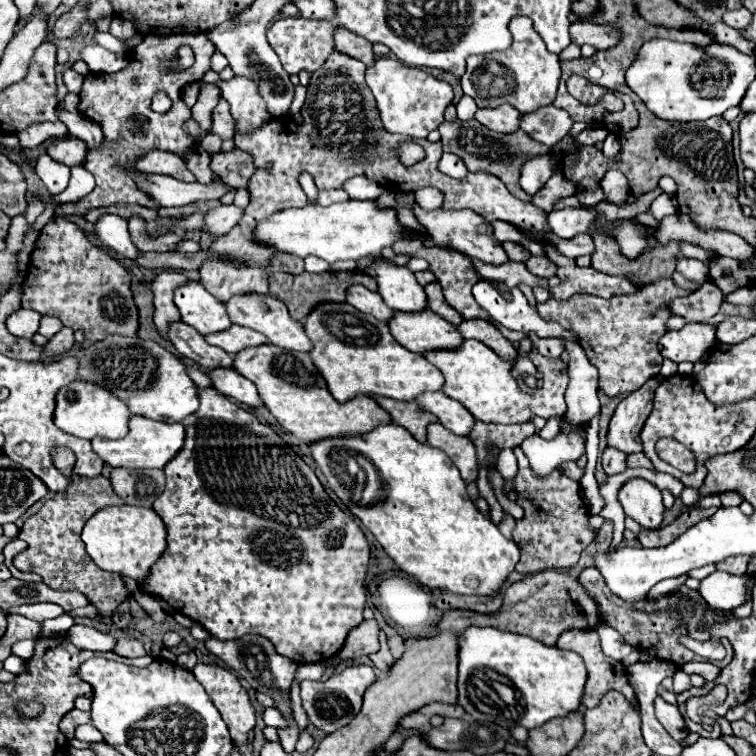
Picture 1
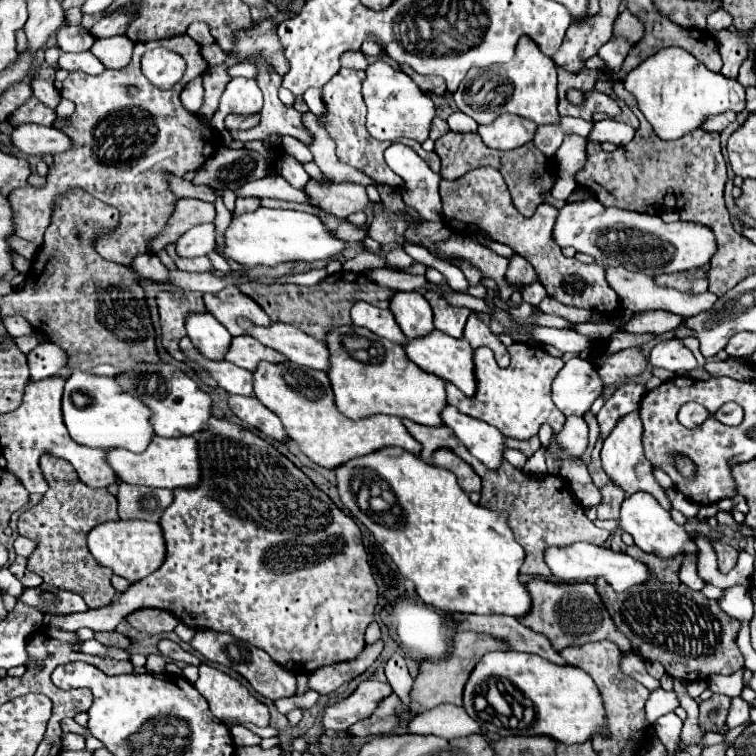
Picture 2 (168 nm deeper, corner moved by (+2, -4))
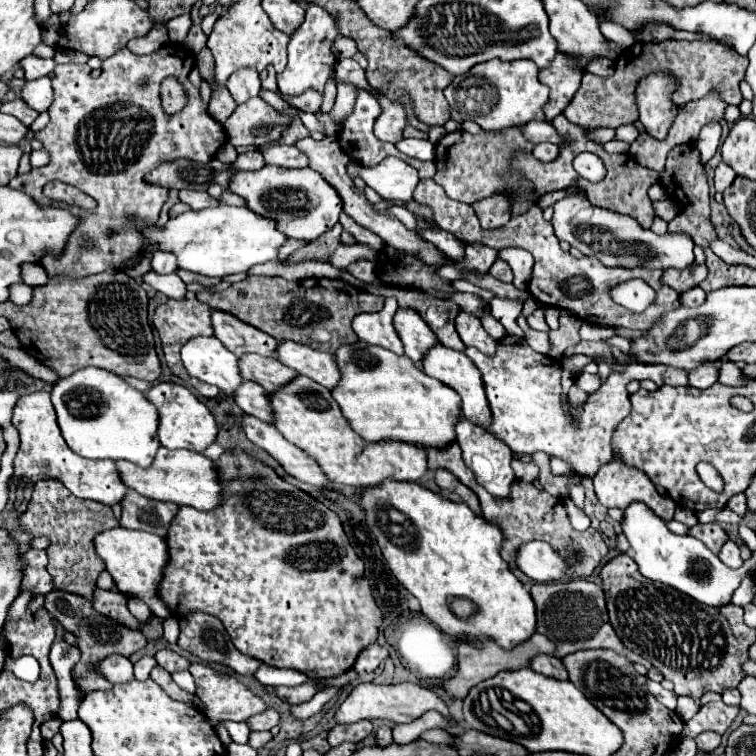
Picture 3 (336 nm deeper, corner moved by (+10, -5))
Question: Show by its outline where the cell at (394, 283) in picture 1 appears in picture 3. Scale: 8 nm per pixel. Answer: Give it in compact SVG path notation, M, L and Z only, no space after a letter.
M400 308L396 312L394 328L396 328L400 340L404 342L406 356L412 362L420 362L424 352L438 342L434 332L430 330L430 326L412 308Z

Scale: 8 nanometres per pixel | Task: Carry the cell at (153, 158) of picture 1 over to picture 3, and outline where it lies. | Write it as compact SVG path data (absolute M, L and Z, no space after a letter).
M180 190L180 202L188 204L192 210L204 210L208 206L218 206L218 200L212 198L208 192L200 190Z

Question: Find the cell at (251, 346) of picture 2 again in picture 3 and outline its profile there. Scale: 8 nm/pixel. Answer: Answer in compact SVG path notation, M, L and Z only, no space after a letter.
M246 354L238 358L238 368L242 372L244 380L252 380L266 388L266 392L274 392L286 382L290 382L296 372L292 368L286 368L280 360L270 356L258 356L258 354Z

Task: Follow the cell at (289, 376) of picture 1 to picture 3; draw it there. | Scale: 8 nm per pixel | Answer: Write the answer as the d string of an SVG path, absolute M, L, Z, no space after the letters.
M296 376L294 380L278 388L274 394L268 394L268 400L274 412L274 426L278 428L278 432L288 442L302 448L308 456L314 456L326 478L332 482L348 484L354 488L374 486L380 484L384 478L416 482L426 470L426 454L418 446L402 444L402 440L362 440L342 416L330 390L322 388L322 384L306 376Z

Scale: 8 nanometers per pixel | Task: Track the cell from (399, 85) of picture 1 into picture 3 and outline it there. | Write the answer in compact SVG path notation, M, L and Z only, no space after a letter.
M372 90L374 98L378 100L382 112L374 122L374 136L382 142L400 142L404 138L404 128L408 126L406 108L400 100L390 100L384 92Z

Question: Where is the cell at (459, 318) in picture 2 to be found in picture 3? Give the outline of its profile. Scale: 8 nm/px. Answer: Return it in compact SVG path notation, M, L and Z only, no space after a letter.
M366 286L368 292L380 294L380 296L396 296L400 308L414 308L426 324L432 328L440 344L446 344L448 348L454 350L464 350L466 346L462 344L454 320L460 312L460 308L448 300L436 298L432 294L426 294L422 290L414 288L376 288L376 286Z

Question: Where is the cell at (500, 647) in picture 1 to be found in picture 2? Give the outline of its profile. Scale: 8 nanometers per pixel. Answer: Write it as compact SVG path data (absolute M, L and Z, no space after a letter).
M518 651L486 653L474 667L464 689L464 709L478 723L482 723L482 719L474 709L476 689L490 677L514 681L514 687L520 689L524 697L530 697L536 711L536 717L530 725L530 735L546 735L556 743L564 743L564 745L586 743L594 735L604 735L604 737L610 735L606 723L606 711L598 687L590 679L590 675L586 675L582 669L570 665L558 667L554 663L546 663L546 659L538 659L538 655L526 655Z

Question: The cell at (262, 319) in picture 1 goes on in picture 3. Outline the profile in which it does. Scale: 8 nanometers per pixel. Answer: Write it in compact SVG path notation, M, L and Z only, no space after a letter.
M292 340L278 342L276 358L296 370L302 376L312 378L314 382L326 386L332 390L340 380L340 370L336 366L336 360L332 354L310 348L306 344L294 344Z

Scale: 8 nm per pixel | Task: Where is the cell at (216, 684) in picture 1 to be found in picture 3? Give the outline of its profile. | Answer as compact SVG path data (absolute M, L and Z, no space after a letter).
M192 664L190 666L190 672L196 680L196 696L198 700L202 702L204 710L206 710L206 716L212 724L216 724L218 720L236 720L236 722L246 722L250 716L254 714L260 714L266 710L266 704L254 696L242 682L238 682L234 676L226 676L226 674L220 674L204 664Z

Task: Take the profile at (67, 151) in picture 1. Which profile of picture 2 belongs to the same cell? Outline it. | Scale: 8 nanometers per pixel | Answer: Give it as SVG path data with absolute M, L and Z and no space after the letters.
M24 123L14 127L10 137L18 151L34 157L46 157L46 155L52 157L58 151L70 149L70 139L66 139L66 135L62 135L62 131L54 127Z

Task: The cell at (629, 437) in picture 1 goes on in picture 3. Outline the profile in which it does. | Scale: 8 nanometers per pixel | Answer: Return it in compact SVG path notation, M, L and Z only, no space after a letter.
M614 454L614 458L610 460L610 464L602 464L602 468L598 470L598 476L594 476L594 488L596 488L596 496L604 506L616 506L620 510L624 510L630 502L638 500L650 506L650 510L654 510L654 514L658 514L662 520L672 520L676 504L674 500L660 496L652 484L652 480L642 472L642 470L634 470L632 466L628 466L624 460L620 460L618 454Z

